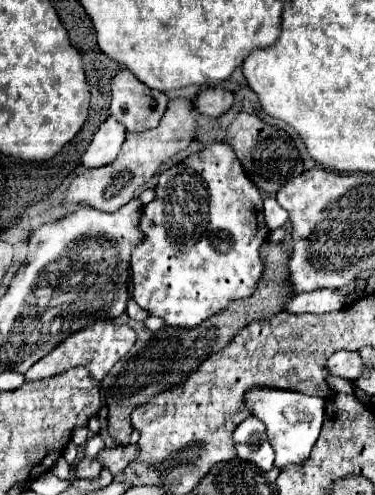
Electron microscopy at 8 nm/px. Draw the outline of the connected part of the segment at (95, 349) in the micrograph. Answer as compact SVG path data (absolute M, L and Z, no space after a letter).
M97 321L91 327L73 333L71 337L67 337L67 341L63 341L57 349L53 349L47 357L39 359L27 373L25 373L25 381L39 381L45 377L53 377L59 373L65 373L71 367L87 367L91 371L91 377L101 381L111 367L135 345L135 331L127 325L115 325L113 321Z

